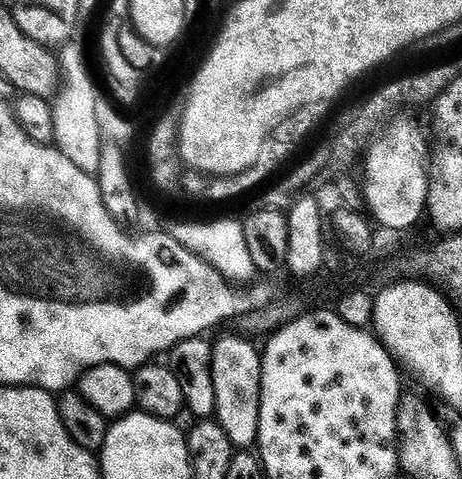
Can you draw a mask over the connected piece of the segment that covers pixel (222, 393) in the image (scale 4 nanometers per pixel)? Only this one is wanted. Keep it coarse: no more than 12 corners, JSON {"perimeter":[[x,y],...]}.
{"perimeter":[[248,338],[213,345],[214,420],[236,450],[259,440],[263,358]]}

